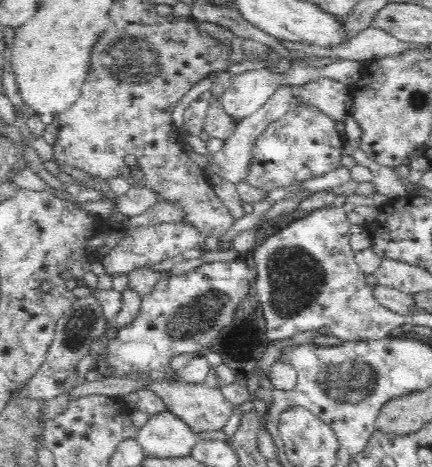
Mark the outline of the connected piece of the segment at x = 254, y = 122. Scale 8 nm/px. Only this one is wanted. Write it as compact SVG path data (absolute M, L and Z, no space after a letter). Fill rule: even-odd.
M284 86L254 114L243 118L243 121L237 125L235 133L224 141L223 149L215 152L217 162L223 166L225 179L234 184L242 182L242 177L246 174L244 167L250 160L250 151L254 140L274 120L279 119L289 109L291 103L293 101L290 98L290 87Z

